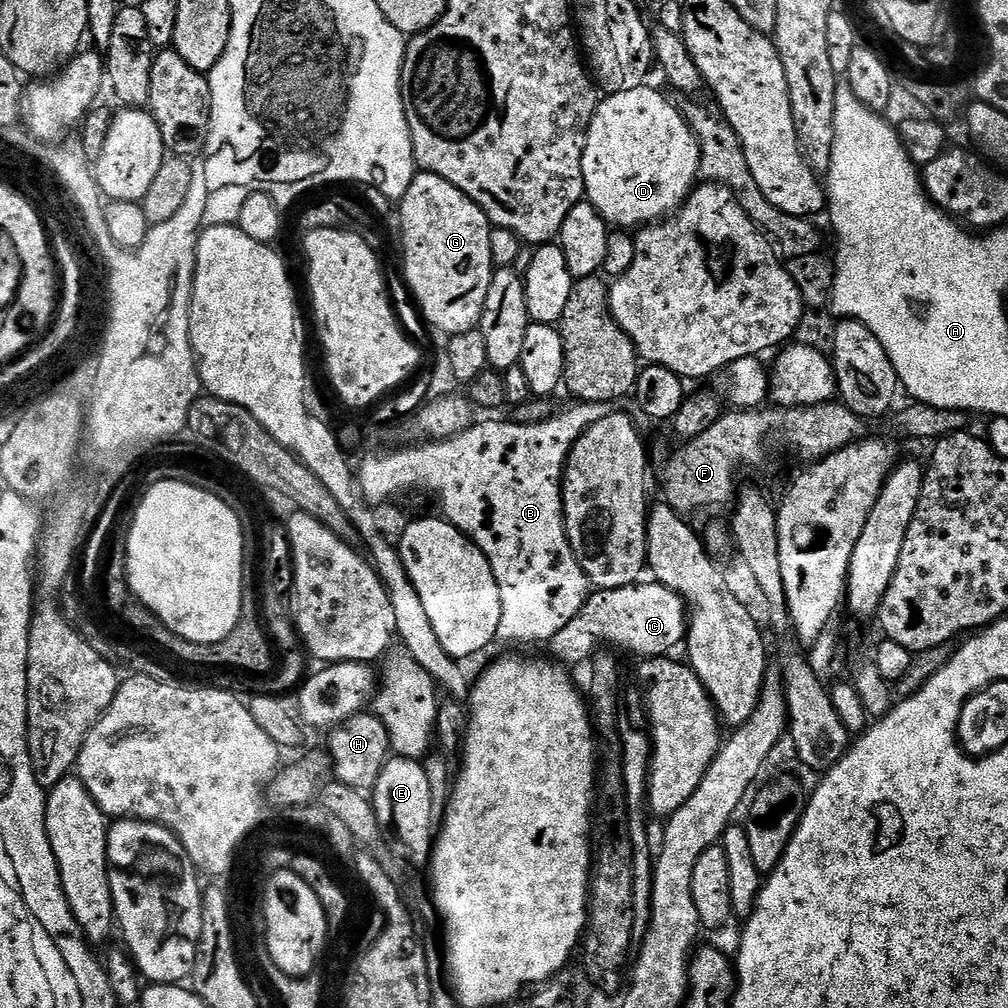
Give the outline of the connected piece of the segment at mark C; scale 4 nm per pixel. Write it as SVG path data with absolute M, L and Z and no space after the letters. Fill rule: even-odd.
M637 582L618 590L596 590L589 595L582 610L554 638L547 641L551 659L561 665L580 664L591 660L598 646L621 648L633 652L636 658L667 656L685 643L688 617L684 599L674 590L655 582Z

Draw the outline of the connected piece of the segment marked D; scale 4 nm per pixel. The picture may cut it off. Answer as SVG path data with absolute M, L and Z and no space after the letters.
M649 86L638 89L626 90L624 93L614 93L605 95L596 105L596 113L590 122L590 130L586 138L586 146L582 154L582 174L584 175L584 190L587 203L593 204L603 220L608 221L609 225L615 226L620 230L632 230L637 226L659 222L669 214L675 213L676 209L688 199L694 185L697 183L700 175L701 154L699 142L691 130L691 127L684 120L683 114L676 108L671 99L667 100L663 96L660 88L651 88Z

